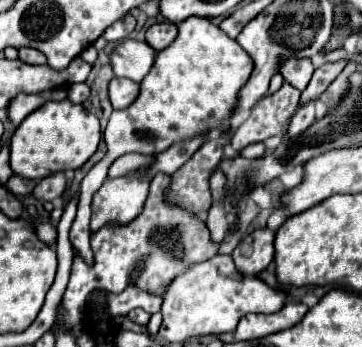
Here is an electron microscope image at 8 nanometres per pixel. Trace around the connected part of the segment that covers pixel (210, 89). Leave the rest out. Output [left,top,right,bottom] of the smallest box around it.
[69,17,253,265]

